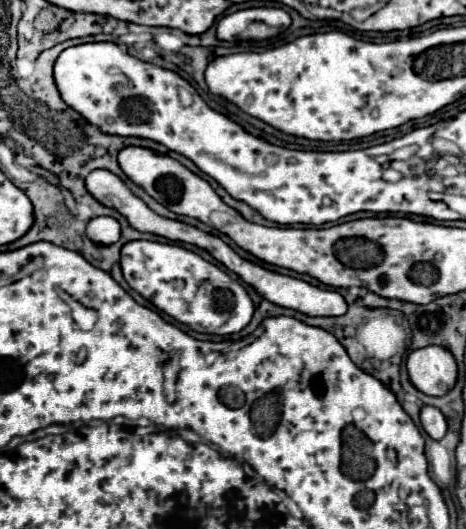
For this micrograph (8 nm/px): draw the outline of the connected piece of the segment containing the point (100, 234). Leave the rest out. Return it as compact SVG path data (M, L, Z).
M99 216L87 224L87 236L95 244L115 244L121 236L121 226L111 216Z

